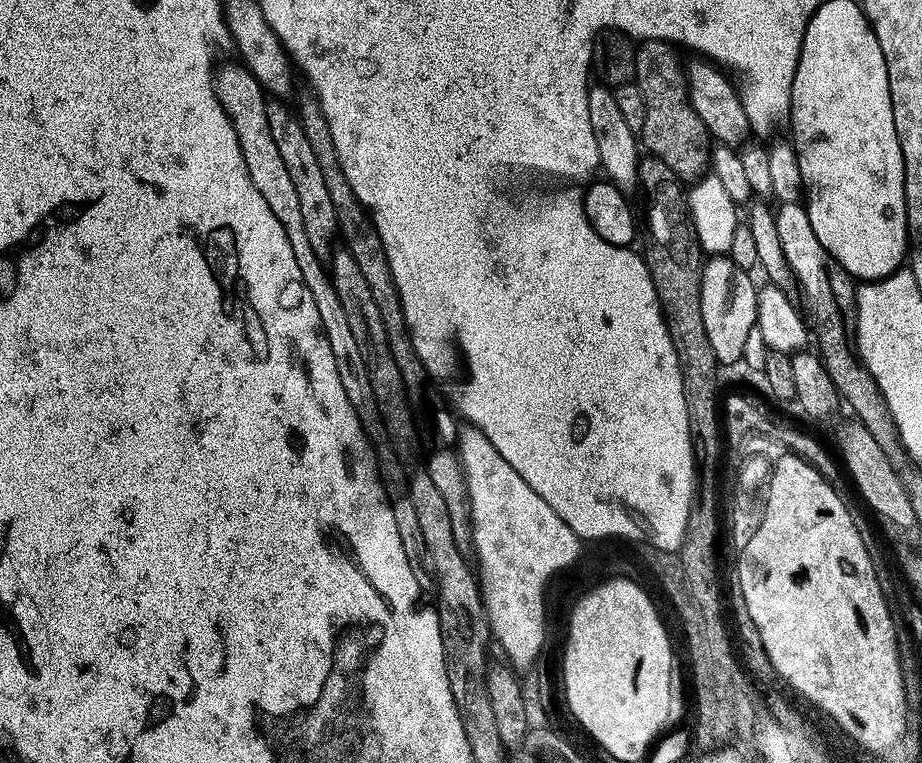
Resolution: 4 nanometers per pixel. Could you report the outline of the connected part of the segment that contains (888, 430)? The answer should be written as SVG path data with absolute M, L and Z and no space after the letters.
M784 202L779 207L775 209L778 242L782 242L782 254L786 254L786 262L790 262L790 270L798 288L800 284L806 320L810 325L814 344L816 340L814 348L826 366L826 374L830 374L834 386L840 392L841 401L847 407L848 404L852 407L851 415L862 426L866 426L870 434L874 434L874 442L882 446L888 459L893 462L899 462L900 459L903 461L906 453L900 447L896 424L892 421L890 410L854 343L857 285L846 269L832 257L828 248L818 242L818 234L814 234L814 226L810 226L807 207L800 202Z

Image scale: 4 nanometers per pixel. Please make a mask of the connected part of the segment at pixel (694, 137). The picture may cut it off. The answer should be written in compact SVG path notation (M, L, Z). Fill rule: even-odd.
M646 40L637 47L636 78L634 82L642 90L642 98L646 102L646 122L644 123L644 130L642 133L642 144L645 149L648 147L647 151L651 153L651 155L662 158L662 162L666 162L666 166L670 166L670 170L674 170L674 174L678 174L681 181L692 182L705 175L706 169L709 167L710 137L708 132L704 129L702 120L699 118L698 114L695 113L694 109L692 109L691 99L688 97L688 80L685 76L685 65L682 62L680 64L680 56L675 51L679 52L671 43L663 40Z

